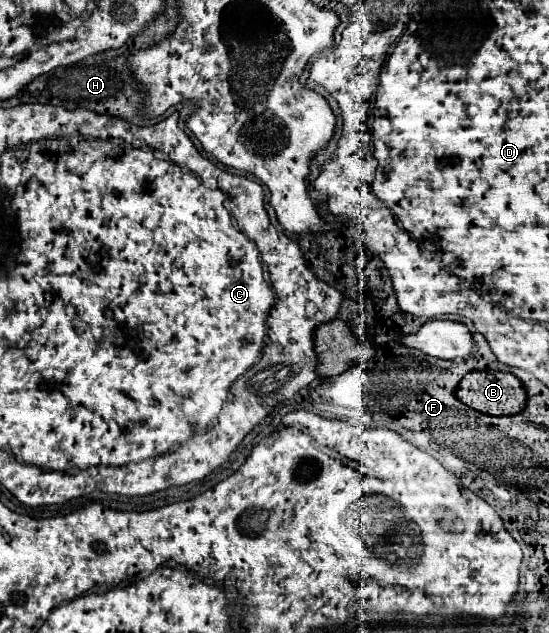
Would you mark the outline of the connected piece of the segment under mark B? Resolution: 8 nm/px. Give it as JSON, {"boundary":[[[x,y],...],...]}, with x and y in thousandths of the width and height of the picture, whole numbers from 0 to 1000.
{"boundary":[[[882,585],[849,591],[831,613],[831,629],[878,654],[922,657],[954,648],[958,616],[936,591]]]}

